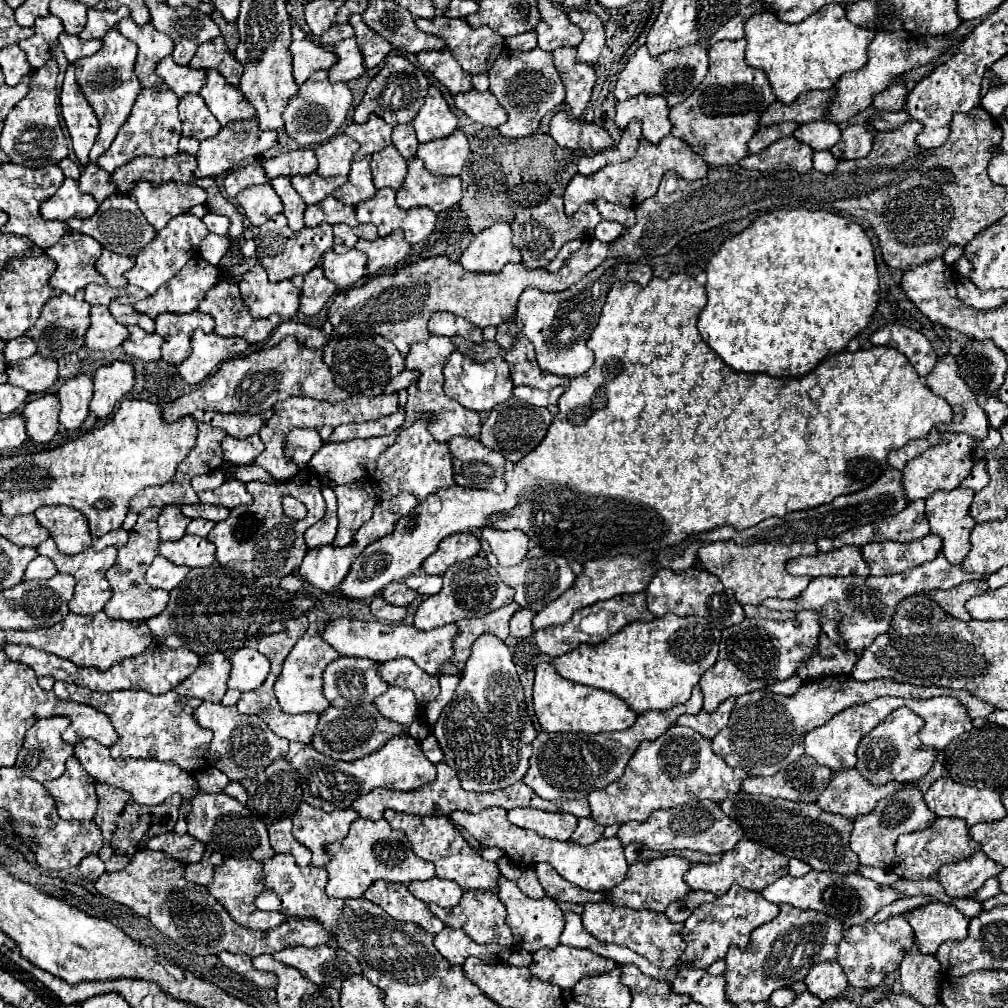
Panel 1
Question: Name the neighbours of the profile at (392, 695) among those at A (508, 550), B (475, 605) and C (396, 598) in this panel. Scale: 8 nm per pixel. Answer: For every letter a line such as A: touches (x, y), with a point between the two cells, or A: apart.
A: apart
B: apart
C: apart

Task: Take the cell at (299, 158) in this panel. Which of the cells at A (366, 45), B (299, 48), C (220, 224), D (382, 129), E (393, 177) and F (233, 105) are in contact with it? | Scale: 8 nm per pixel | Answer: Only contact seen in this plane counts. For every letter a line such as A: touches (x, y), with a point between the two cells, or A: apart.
A: apart
B: apart
C: apart
D: apart
E: apart
F: apart

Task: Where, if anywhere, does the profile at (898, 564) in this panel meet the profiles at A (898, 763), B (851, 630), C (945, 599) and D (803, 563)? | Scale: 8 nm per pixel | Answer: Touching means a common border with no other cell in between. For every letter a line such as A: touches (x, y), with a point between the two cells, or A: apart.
A: apart
B: touches (906, 569)
C: apart
D: touches (865, 561)

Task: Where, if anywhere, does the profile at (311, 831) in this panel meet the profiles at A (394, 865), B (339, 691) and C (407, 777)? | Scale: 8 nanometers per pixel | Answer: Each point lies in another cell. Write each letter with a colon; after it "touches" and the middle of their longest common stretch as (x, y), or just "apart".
A: touches (337, 841)
B: apart
C: touches (323, 809)

